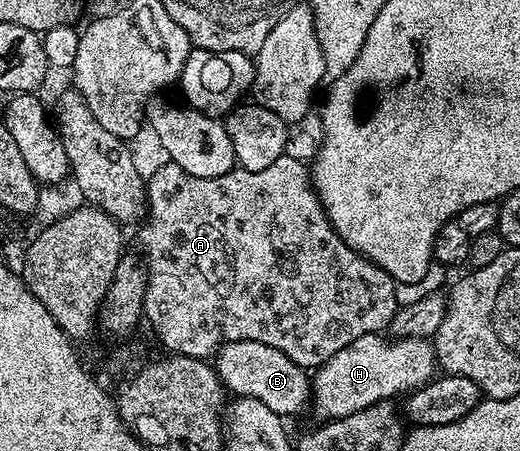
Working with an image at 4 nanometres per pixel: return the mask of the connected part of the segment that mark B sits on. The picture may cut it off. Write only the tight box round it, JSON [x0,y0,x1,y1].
[213,341,311,418]

